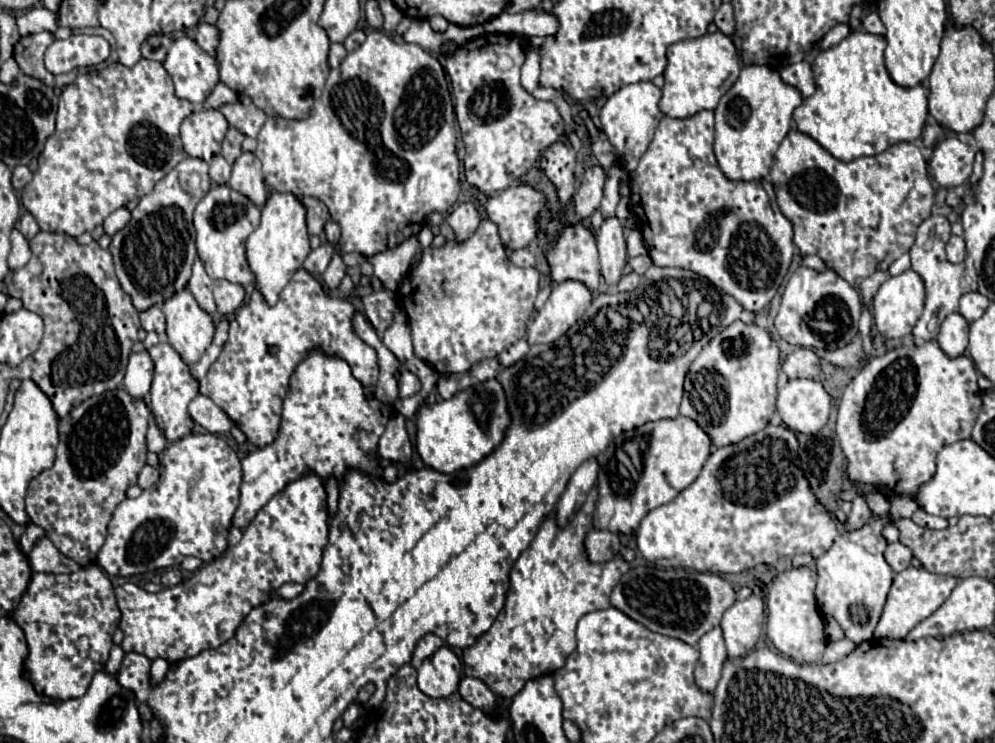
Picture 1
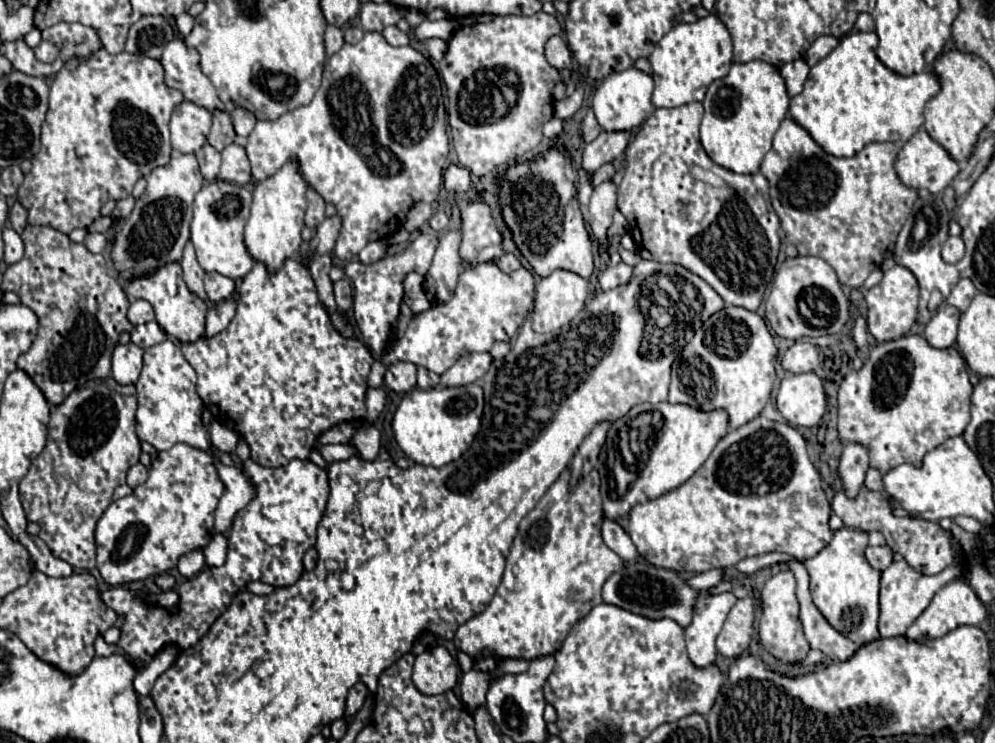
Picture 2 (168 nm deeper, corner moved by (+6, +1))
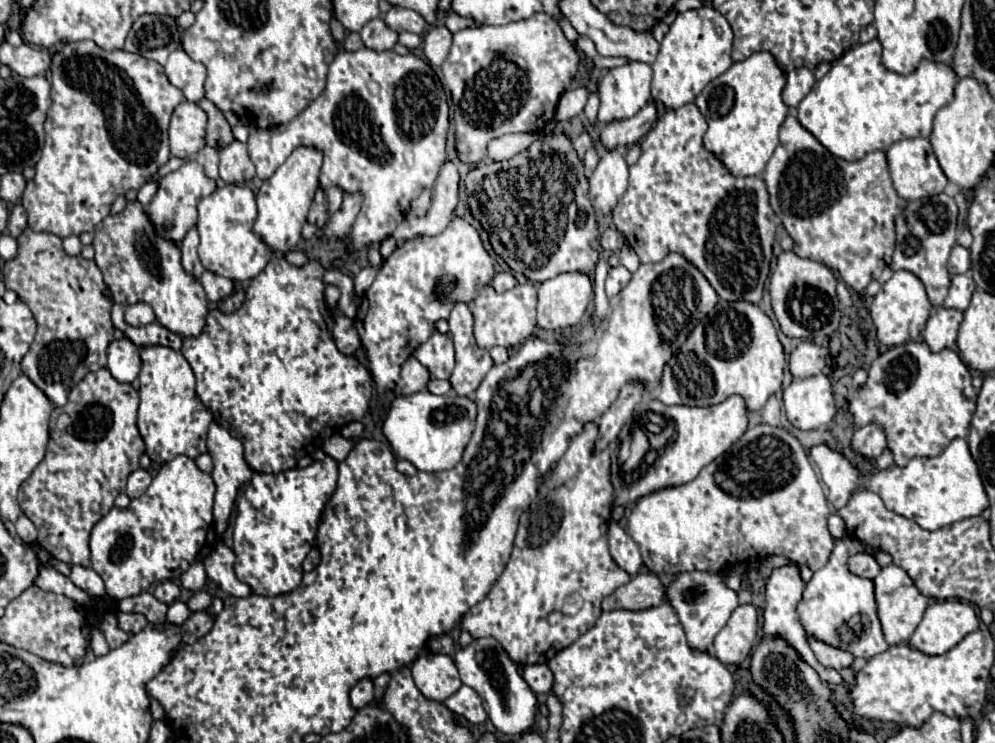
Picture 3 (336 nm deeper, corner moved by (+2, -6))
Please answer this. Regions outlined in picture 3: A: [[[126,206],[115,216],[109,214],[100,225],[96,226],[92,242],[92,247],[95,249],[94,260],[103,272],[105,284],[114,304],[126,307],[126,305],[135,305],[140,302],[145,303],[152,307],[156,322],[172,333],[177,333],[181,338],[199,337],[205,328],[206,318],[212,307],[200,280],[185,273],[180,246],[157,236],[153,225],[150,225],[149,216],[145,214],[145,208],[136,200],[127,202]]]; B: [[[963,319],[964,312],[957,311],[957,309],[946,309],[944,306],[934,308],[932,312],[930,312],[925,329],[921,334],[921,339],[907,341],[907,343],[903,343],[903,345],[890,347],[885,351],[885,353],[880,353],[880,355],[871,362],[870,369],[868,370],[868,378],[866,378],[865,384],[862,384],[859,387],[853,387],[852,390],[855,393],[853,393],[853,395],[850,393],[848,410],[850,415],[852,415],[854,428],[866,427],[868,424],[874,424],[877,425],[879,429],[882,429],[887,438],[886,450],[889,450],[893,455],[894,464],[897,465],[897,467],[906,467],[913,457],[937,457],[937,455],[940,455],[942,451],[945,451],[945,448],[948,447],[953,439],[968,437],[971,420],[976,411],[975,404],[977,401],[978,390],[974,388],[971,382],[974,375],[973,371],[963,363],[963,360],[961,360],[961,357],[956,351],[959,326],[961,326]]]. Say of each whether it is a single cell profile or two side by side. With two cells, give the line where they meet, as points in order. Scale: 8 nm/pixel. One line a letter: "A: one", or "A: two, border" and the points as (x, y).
A: one
B: two, border (921, 338), (934, 352), (943, 348), (953, 348), (955, 350)

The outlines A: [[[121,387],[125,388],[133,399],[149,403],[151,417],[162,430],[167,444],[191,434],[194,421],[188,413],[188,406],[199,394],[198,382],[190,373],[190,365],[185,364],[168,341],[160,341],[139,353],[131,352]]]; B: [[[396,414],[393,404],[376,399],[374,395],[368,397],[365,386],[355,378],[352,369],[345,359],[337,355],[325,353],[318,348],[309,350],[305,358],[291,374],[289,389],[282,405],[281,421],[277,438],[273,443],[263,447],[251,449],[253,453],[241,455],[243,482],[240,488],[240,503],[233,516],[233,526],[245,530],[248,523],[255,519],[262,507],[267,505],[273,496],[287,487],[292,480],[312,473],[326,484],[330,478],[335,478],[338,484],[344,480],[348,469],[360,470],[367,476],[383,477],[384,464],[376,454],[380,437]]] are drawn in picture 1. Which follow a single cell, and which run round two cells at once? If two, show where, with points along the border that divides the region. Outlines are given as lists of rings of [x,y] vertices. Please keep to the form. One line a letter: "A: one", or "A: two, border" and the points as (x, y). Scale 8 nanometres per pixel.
A: two, border (148, 350), (147, 352), (153, 363), (149, 402)
B: one

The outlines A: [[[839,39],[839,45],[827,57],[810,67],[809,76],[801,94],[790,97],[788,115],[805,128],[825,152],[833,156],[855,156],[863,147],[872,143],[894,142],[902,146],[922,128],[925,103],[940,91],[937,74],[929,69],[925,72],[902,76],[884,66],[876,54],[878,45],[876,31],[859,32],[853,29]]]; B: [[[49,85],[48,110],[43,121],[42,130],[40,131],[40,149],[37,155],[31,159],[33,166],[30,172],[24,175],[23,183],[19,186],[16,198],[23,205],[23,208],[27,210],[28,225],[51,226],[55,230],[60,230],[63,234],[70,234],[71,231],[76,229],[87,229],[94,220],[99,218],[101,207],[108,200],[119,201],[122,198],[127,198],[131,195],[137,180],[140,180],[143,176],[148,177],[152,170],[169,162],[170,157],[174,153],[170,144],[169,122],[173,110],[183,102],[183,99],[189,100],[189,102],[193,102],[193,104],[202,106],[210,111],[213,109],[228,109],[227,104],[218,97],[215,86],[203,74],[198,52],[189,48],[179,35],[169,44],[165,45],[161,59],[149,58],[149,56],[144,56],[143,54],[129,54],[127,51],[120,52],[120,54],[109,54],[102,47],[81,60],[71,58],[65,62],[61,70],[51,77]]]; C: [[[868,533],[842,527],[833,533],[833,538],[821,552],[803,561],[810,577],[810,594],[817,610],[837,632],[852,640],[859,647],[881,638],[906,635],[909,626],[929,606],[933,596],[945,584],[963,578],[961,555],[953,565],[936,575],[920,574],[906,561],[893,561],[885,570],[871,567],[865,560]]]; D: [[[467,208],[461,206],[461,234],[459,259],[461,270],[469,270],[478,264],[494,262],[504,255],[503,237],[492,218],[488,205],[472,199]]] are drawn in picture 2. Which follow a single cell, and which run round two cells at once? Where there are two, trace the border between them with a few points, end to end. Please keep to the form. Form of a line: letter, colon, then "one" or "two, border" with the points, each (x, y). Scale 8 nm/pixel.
A: one
B: two, border (160, 59), (164, 82), (177, 89), (184, 98)
C: two, border (881, 571), (878, 592), (879, 614), (877, 618), (877, 628), (880, 636)
D: one

